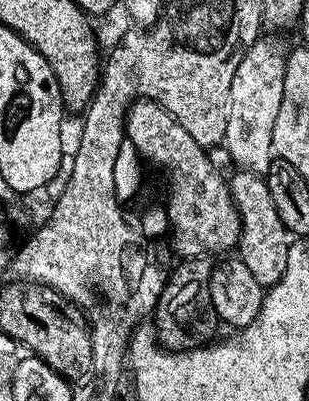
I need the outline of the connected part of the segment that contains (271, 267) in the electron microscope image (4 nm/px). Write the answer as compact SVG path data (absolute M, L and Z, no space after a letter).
M236 169L234 173L235 175L230 175L229 185L231 199L235 201L241 220L237 256L243 261L245 268L253 272L257 284L270 288L277 284L277 280L281 280L281 276L285 276L293 235L285 228L285 224L281 224L281 216L277 216L268 179L262 174L254 174L252 170Z

